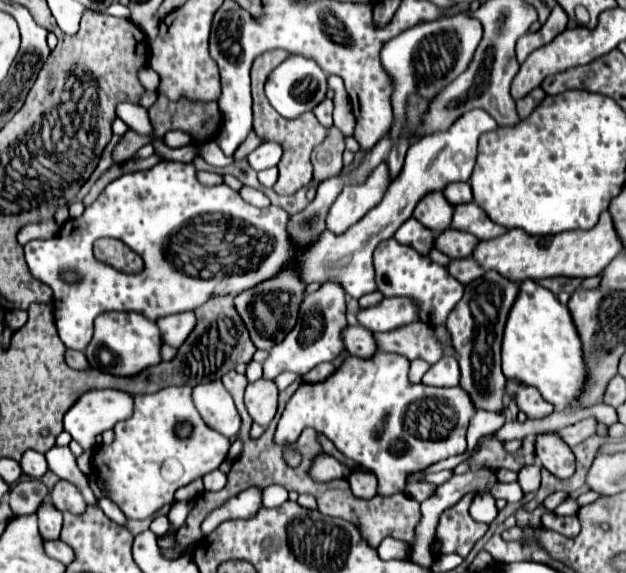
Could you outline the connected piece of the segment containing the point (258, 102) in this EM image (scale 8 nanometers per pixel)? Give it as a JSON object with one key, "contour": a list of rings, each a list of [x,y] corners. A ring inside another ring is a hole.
{"contour":[[[268,50],[264,54],[260,54],[256,60],[254,60],[254,70],[252,70],[252,84],[254,84],[254,132],[258,138],[262,138],[264,142],[268,140],[274,140],[274,142],[280,142],[282,148],[284,148],[284,158],[280,160],[280,178],[278,182],[274,184],[274,192],[276,194],[282,194],[282,196],[290,196],[294,192],[298,192],[300,188],[308,186],[310,180],[312,180],[312,162],[310,162],[310,154],[312,150],[316,148],[316,144],[322,144],[328,130],[316,120],[316,116],[313,112],[306,112],[296,118],[295,120],[286,120],[282,118],[268,102],[266,94],[264,94],[264,82],[268,78],[268,74],[280,64],[284,62],[286,58],[290,56],[290,52],[286,50]]]}

